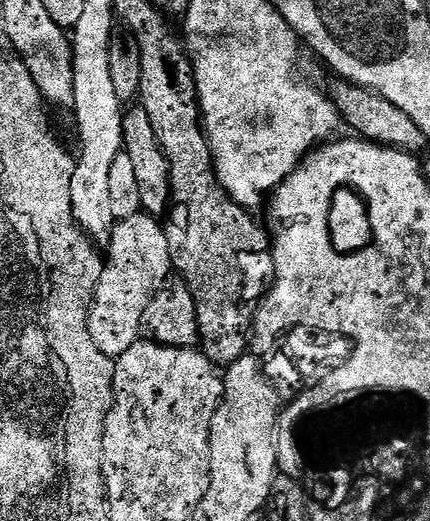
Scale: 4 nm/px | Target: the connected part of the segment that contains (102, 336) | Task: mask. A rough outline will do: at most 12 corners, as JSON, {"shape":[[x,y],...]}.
{"shape":[[116,222],[87,316],[93,345],[140,342],[172,278],[164,224]]}

